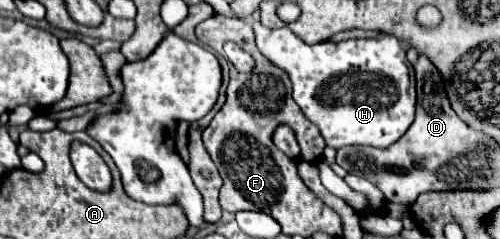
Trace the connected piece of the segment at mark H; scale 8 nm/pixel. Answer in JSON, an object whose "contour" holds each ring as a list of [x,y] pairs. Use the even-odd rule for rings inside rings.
{"contour":[[[259,20],[251,22],[257,46],[275,66],[281,66],[293,82],[293,98],[303,114],[321,130],[327,146],[343,148],[349,144],[369,144],[387,148],[401,138],[413,124],[416,113],[416,81],[413,67],[407,62],[407,50],[389,34],[379,38],[351,38],[343,42],[305,44],[291,30],[271,30]]]}

